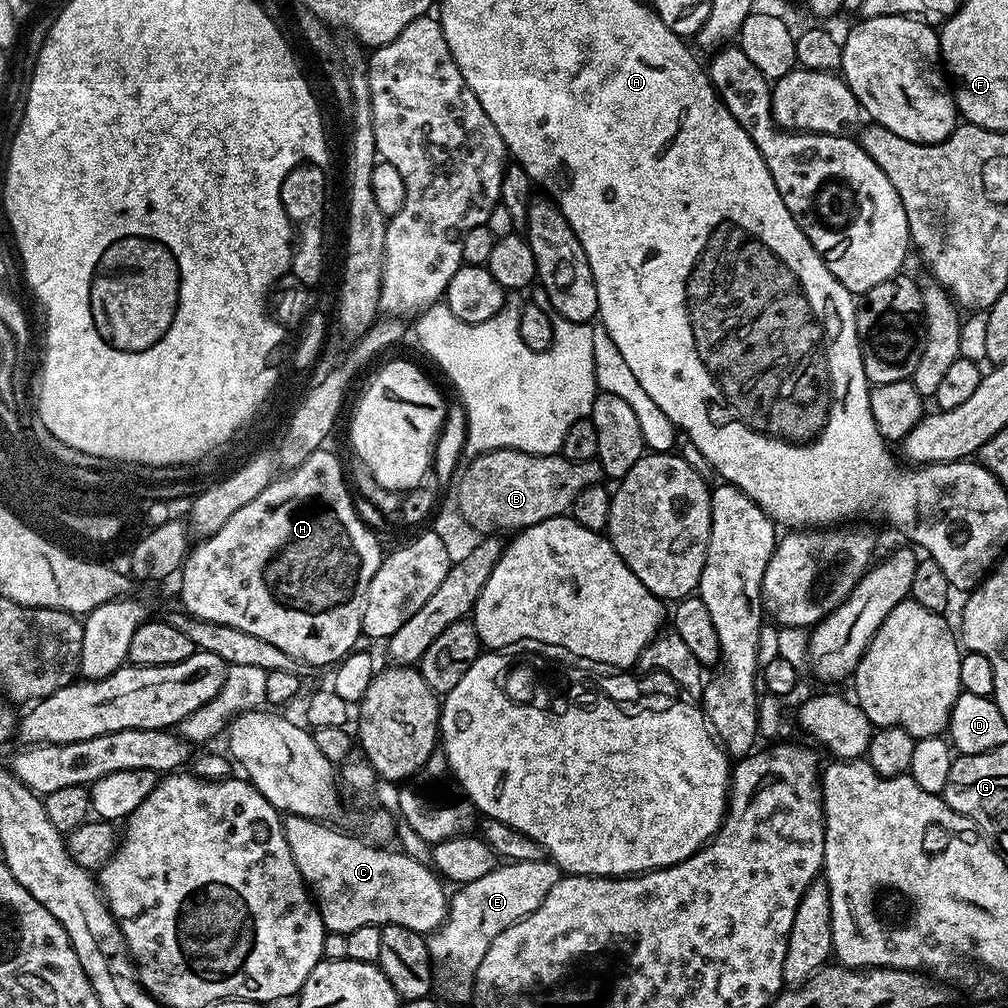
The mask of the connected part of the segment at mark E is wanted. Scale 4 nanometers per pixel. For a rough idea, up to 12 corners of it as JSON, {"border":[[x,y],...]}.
{"border":[[497,863],[461,884],[427,933],[432,987],[464,1004],[490,942],[529,916],[562,873]]}

